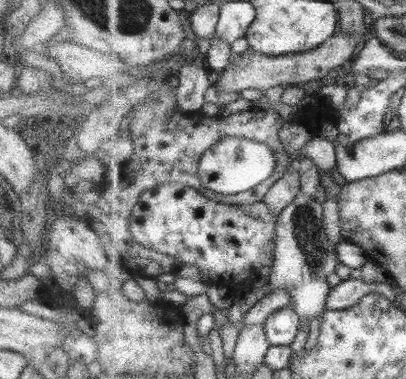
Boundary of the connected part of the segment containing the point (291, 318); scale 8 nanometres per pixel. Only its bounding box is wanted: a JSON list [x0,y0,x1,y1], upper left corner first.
[263,306,301,346]

